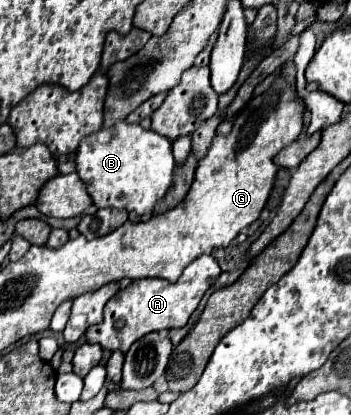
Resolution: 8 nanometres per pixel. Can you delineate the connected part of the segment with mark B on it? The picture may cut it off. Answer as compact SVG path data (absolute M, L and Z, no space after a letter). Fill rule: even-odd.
M117 122L115 126L105 128L103 134L107 134L105 142L99 142L97 134L83 138L75 154L75 170L85 182L93 204L97 208L113 206L129 212L135 210L139 216L153 212L173 184L175 160L171 140L129 122Z

